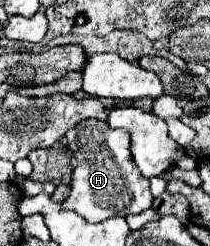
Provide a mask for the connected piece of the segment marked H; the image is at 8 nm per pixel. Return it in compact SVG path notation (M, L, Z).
M85 119L67 131L67 145L77 159L71 179L71 193L63 201L67 209L81 213L87 221L101 221L113 215L137 215L153 205L149 179L141 175L129 151L129 133L125 129L111 129L107 121Z

